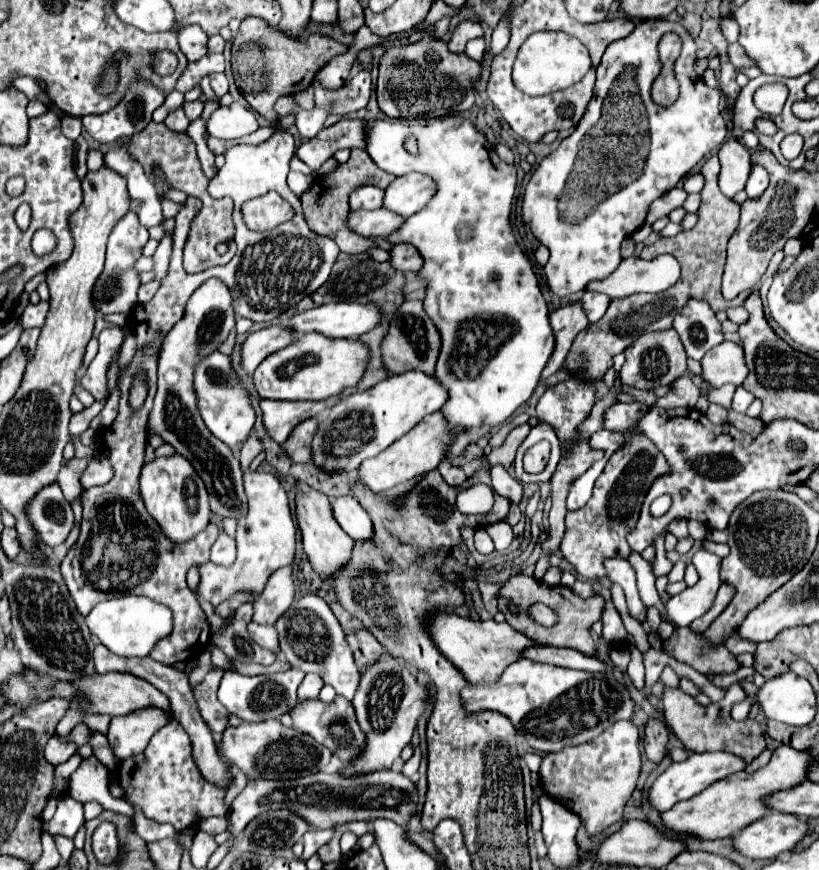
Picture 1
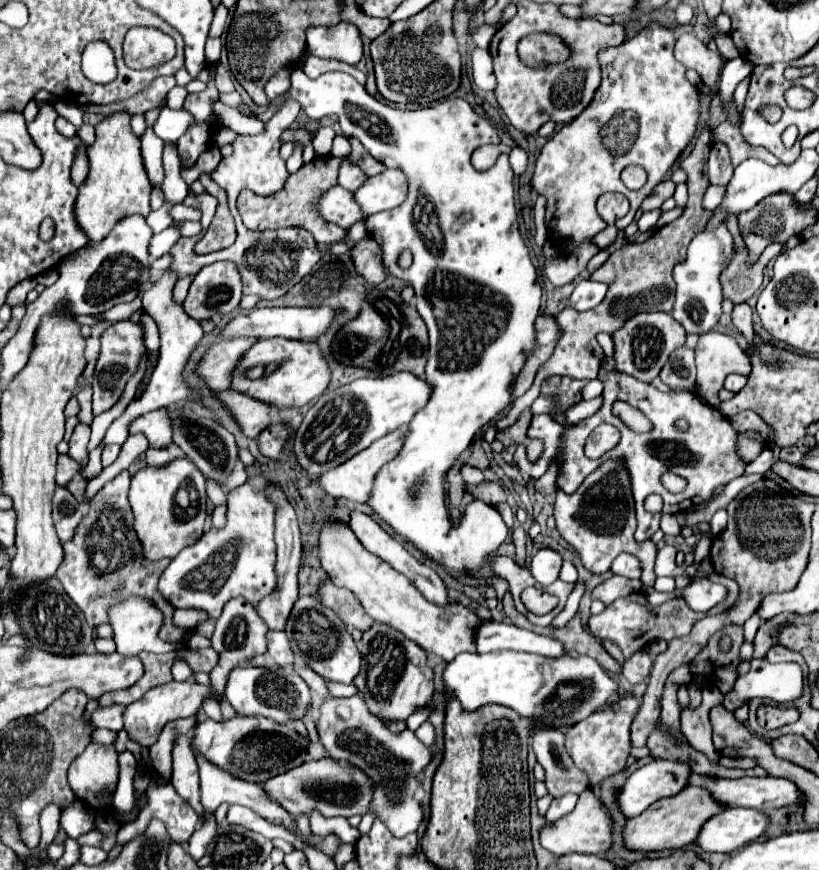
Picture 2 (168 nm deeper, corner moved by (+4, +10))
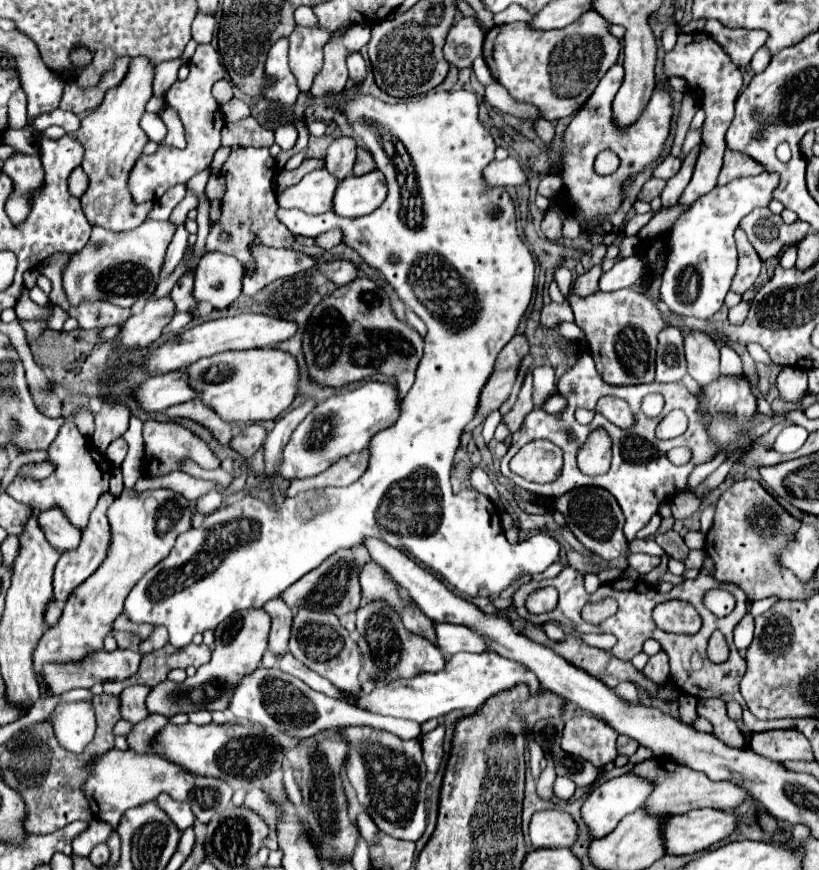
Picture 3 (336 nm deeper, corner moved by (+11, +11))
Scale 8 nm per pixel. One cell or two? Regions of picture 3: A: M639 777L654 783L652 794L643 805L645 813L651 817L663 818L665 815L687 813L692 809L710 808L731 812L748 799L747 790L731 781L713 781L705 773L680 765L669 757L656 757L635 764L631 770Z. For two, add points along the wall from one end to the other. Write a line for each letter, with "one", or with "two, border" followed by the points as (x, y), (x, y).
A: one

